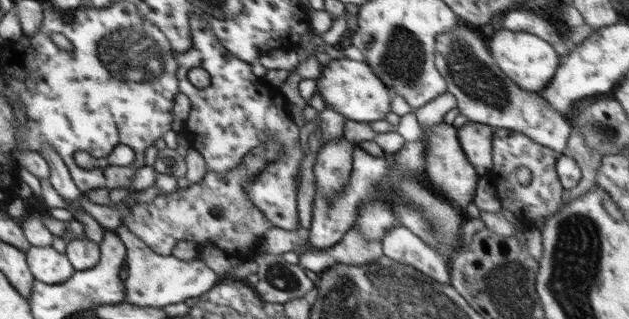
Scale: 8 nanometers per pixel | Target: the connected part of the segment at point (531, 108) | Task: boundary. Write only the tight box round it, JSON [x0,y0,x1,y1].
[435,18,573,154]

